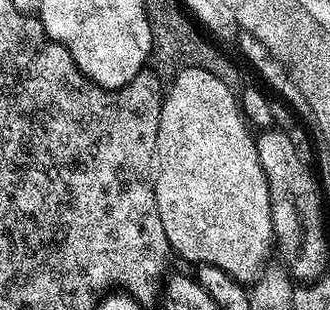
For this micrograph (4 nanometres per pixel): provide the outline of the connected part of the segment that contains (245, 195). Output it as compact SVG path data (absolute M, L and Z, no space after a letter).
M191 67L190 69L179 69L176 70L172 74L171 80L173 82L168 82L167 88L163 93L163 100L161 103L161 114L159 115L159 131L157 132L157 152L155 154L155 172L151 177L151 184L153 187L153 194L155 195L155 203L157 204L157 210L159 211L159 219L163 223L163 231L167 231L167 239L169 240L170 250L174 254L177 253L182 257L185 261L193 261L192 263L196 263L197 265L214 265L215 267L219 267L223 271L227 271L229 275L231 275L237 281L242 283L251 283L255 281L258 275L262 272L263 264L265 256L268 255L269 249L271 253L271 246L274 244L275 238L273 235L273 220L271 219L271 199L269 198L269 188L267 187L267 179L263 175L263 167L259 163L259 155L257 154L257 142L255 140L254 134L251 132L250 126L247 124L242 111L241 106L239 104L239 97L236 92L231 88L227 83L223 83L223 79L219 79L215 75L211 75L211 71L203 71L199 67Z

